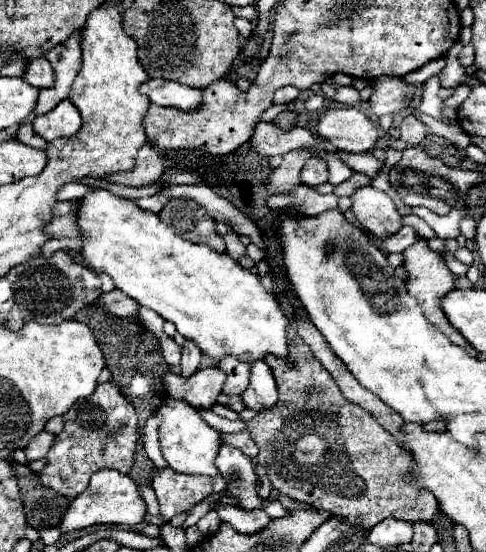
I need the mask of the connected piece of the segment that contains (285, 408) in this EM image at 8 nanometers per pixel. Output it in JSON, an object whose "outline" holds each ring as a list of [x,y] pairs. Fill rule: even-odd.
{"outline":[[[288,327],[292,335],[292,361],[296,367],[288,367],[284,359],[266,359],[266,363],[274,369],[274,377],[278,381],[280,401],[272,411],[260,411],[252,421],[244,427],[250,429],[250,437],[256,441],[260,453],[258,463],[268,467],[270,463],[270,483],[282,495],[300,501],[304,505],[330,511],[334,517],[344,519],[346,523],[360,525],[362,529],[372,529],[386,517],[404,519],[410,523],[426,521],[432,523],[438,519],[438,503],[430,491],[418,491],[410,481],[404,479],[404,473],[412,467],[412,459],[408,453],[398,447],[396,439],[384,431],[384,427],[362,407],[350,403],[332,375],[322,367],[322,363],[312,355],[310,347],[302,341],[300,335],[292,327]]]}

